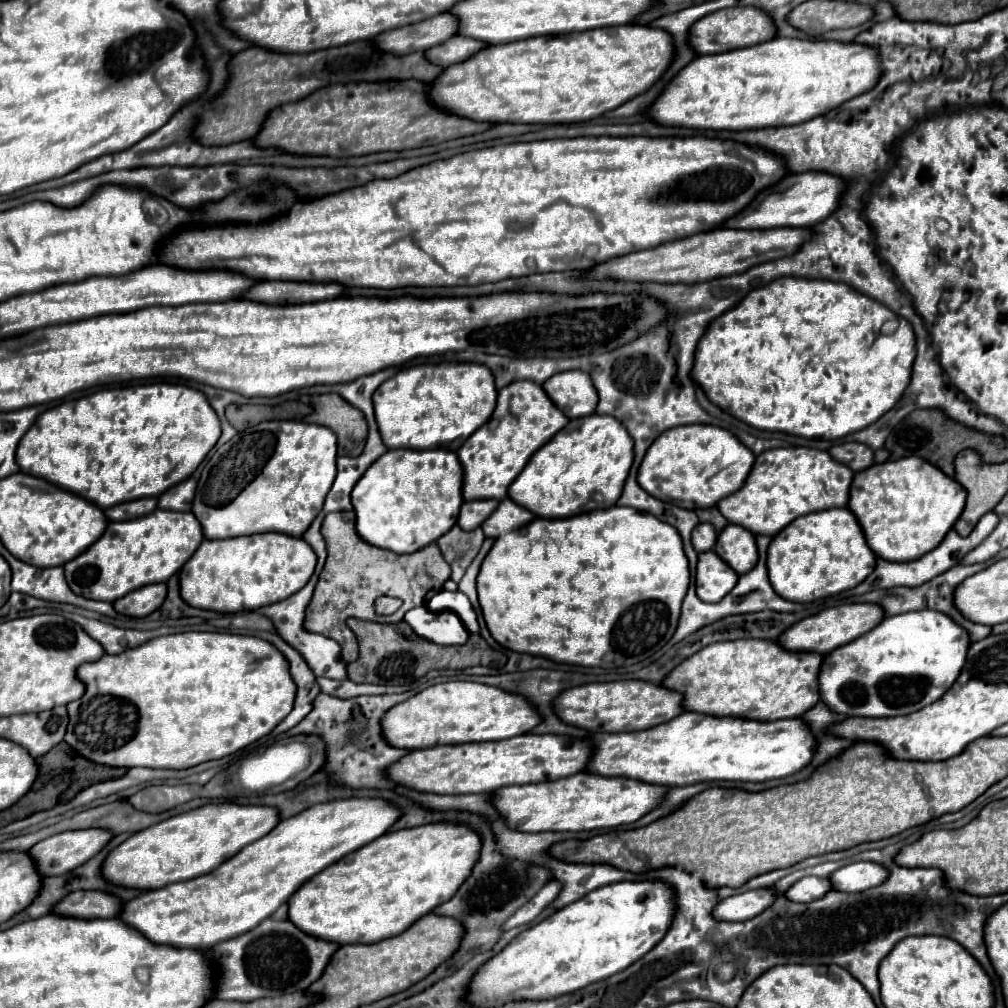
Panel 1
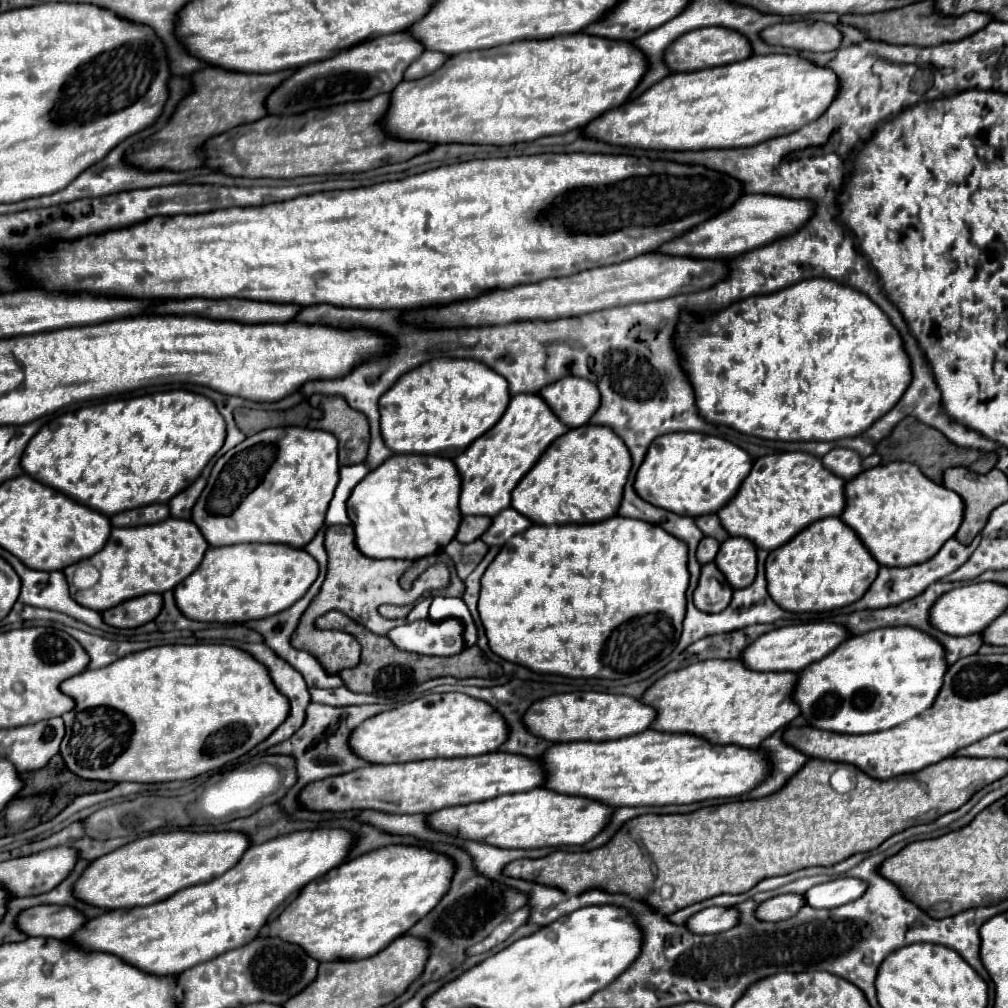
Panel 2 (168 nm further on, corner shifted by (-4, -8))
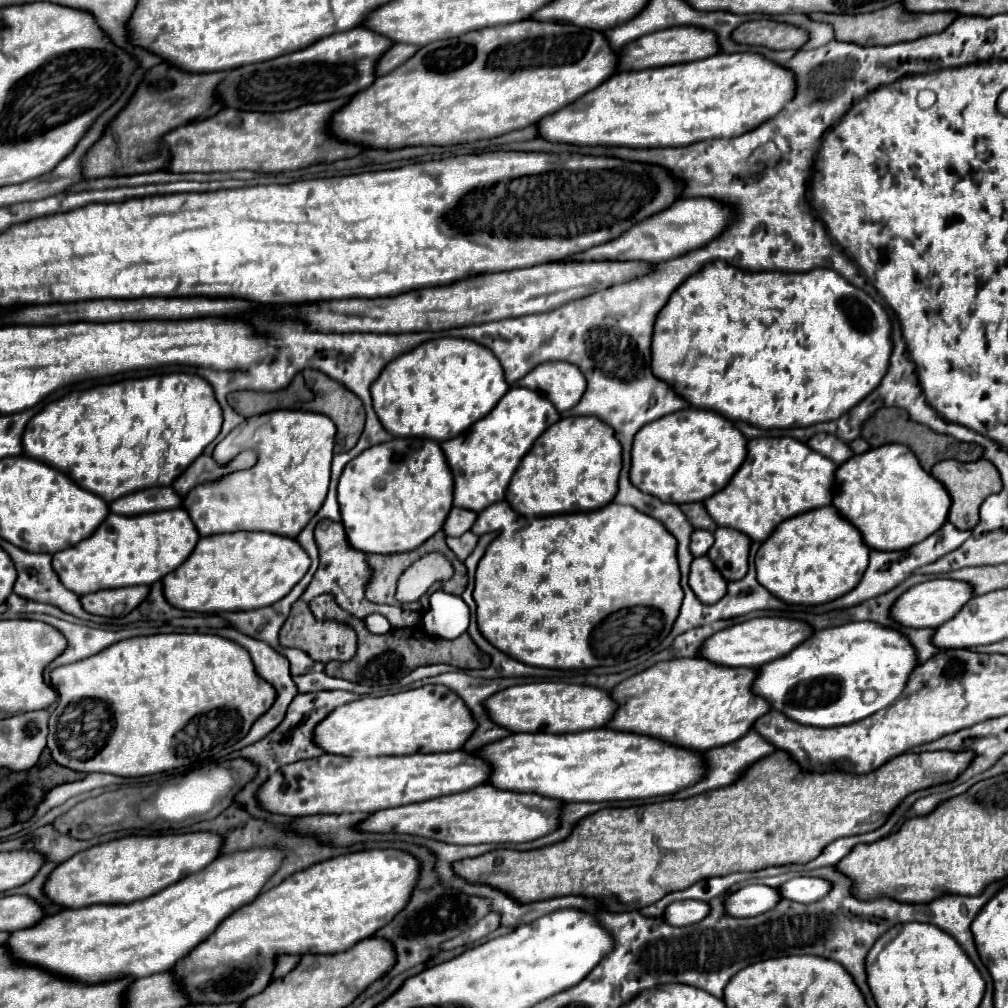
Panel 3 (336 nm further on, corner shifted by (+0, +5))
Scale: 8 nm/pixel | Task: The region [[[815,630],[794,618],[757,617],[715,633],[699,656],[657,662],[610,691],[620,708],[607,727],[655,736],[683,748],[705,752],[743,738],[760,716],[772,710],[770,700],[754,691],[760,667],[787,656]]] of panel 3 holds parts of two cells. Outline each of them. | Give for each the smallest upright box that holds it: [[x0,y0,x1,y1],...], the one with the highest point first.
[[700,617,814,668],[607,656,772,752]]

